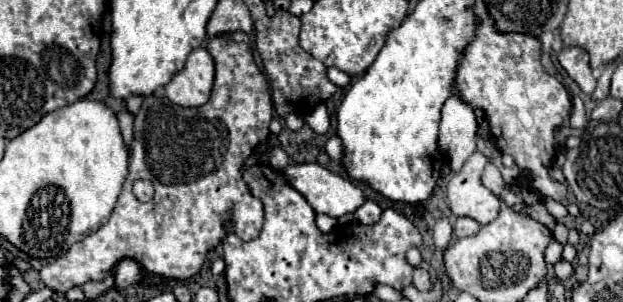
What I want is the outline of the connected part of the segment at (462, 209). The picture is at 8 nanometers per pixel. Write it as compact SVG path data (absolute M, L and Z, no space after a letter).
M475 152L463 170L459 174L453 174L449 180L447 198L453 216L469 216L479 224L489 224L497 218L501 210L501 198L481 182L483 166L487 162L489 160L481 152Z

